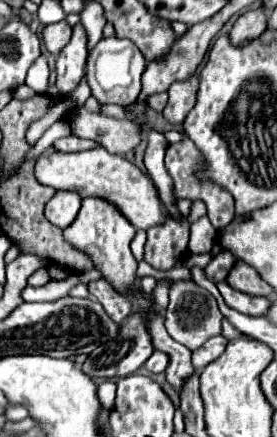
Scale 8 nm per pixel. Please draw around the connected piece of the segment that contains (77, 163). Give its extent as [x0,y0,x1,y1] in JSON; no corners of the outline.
[35,146,165,230]

